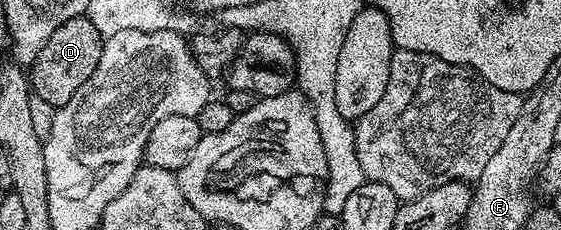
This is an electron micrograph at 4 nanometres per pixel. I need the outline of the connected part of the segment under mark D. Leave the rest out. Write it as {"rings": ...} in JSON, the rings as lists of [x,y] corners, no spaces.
{"rings":[[[80,16],[73,20],[65,20],[49,40],[45,40],[45,48],[37,52],[37,60],[29,66],[29,86],[34,97],[45,100],[45,104],[61,107],[73,100],[73,92],[93,76],[97,69],[97,60],[101,60],[104,35],[90,22],[90,17]]]}

